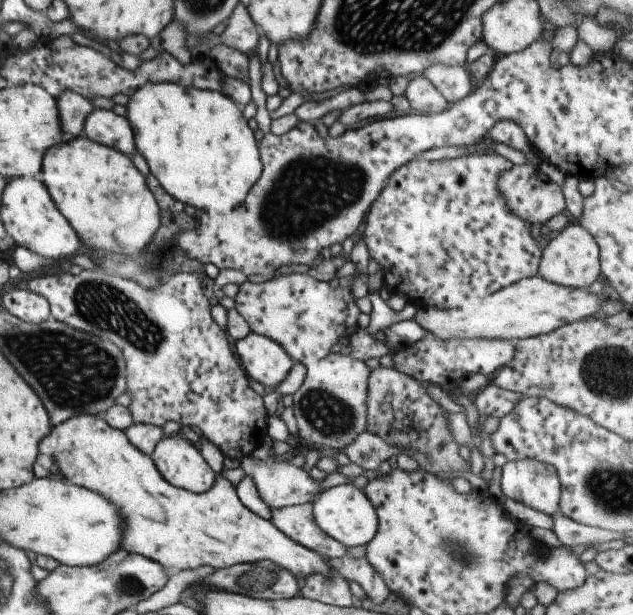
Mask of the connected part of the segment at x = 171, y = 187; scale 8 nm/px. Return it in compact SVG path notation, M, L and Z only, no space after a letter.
M145 82L136 87L136 90L128 97L125 107L125 119L128 121L132 131L135 149L139 151L139 155L145 159L151 175L155 175L155 179L161 183L161 187L175 199L183 201L183 203L191 203L197 211L205 210L207 213L225 213L241 203L245 194L253 187L259 175L261 175L262 165L259 159L258 147L253 138L252 130L247 126L247 120L241 114L242 109L230 98L223 97L221 93L215 91L203 91L203 89L195 89L189 87L185 89L182 85L173 85L173 83L151 83Z

